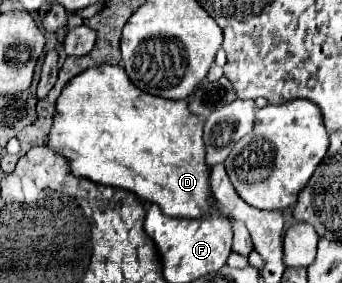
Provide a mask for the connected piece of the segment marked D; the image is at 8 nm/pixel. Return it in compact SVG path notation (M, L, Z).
M101 64L101 66L93 66L89 70L83 70L81 74L73 76L73 80L67 82L65 90L61 92L61 96L57 98L57 104L55 104L55 112L53 112L53 126L47 134L47 148L51 148L53 152L61 154L67 162L69 162L69 168L75 176L83 176L83 178L89 178L97 184L103 184L103 186L115 186L115 188L123 188L123 190L129 190L133 194L137 194L141 200L147 200L147 202L155 202L159 204L161 212L167 214L167 216L175 216L175 218L199 218L205 210L211 208L211 204L215 204L215 200L211 198L209 194L209 166L205 164L205 146L203 146L203 122L189 112L187 108L187 100L165 100L165 98L159 98L159 96L153 96L153 94L145 94L143 90L139 90L125 74L123 66L111 66L111 64Z

